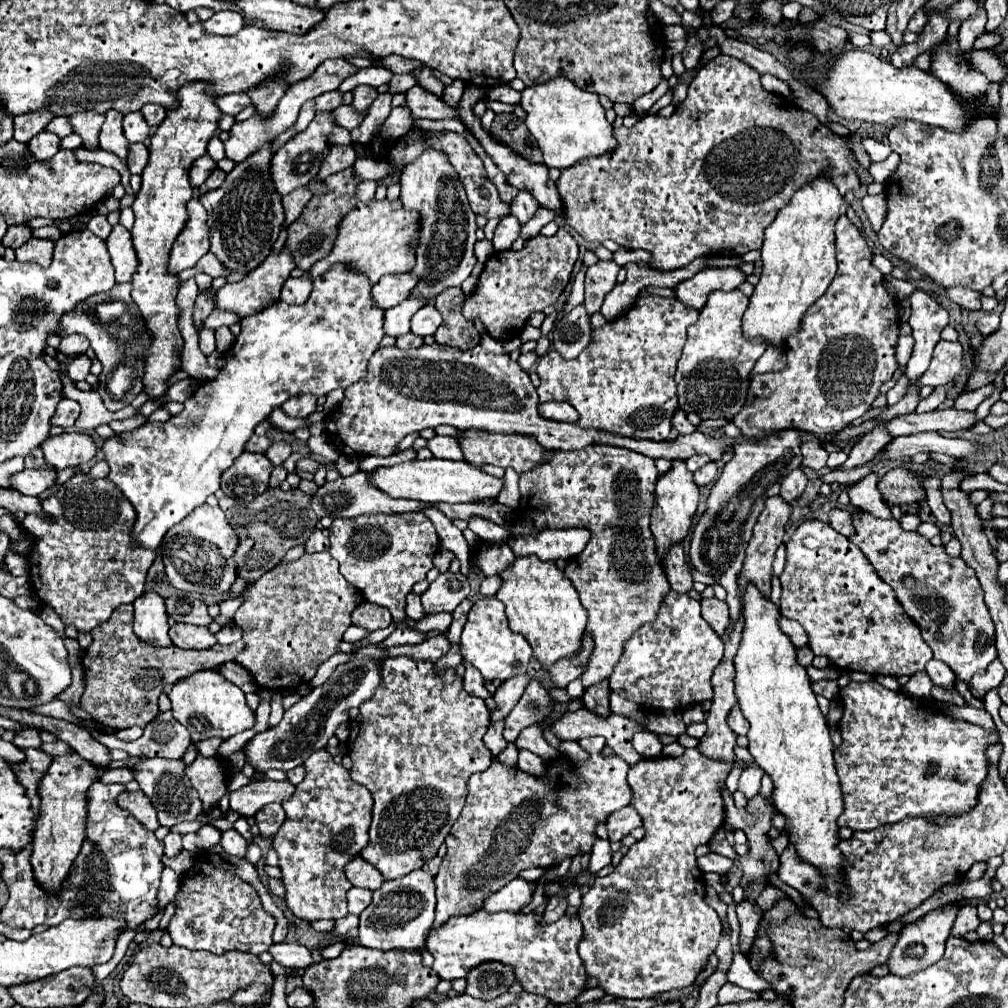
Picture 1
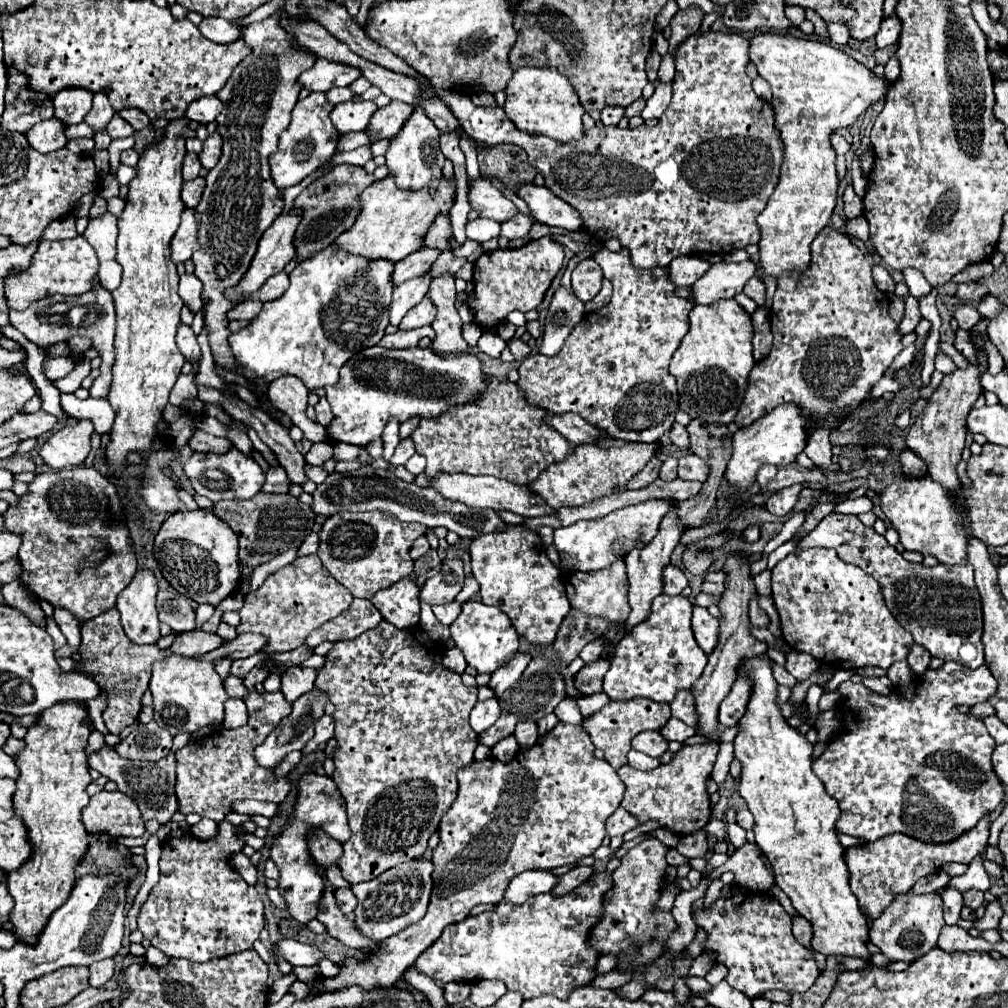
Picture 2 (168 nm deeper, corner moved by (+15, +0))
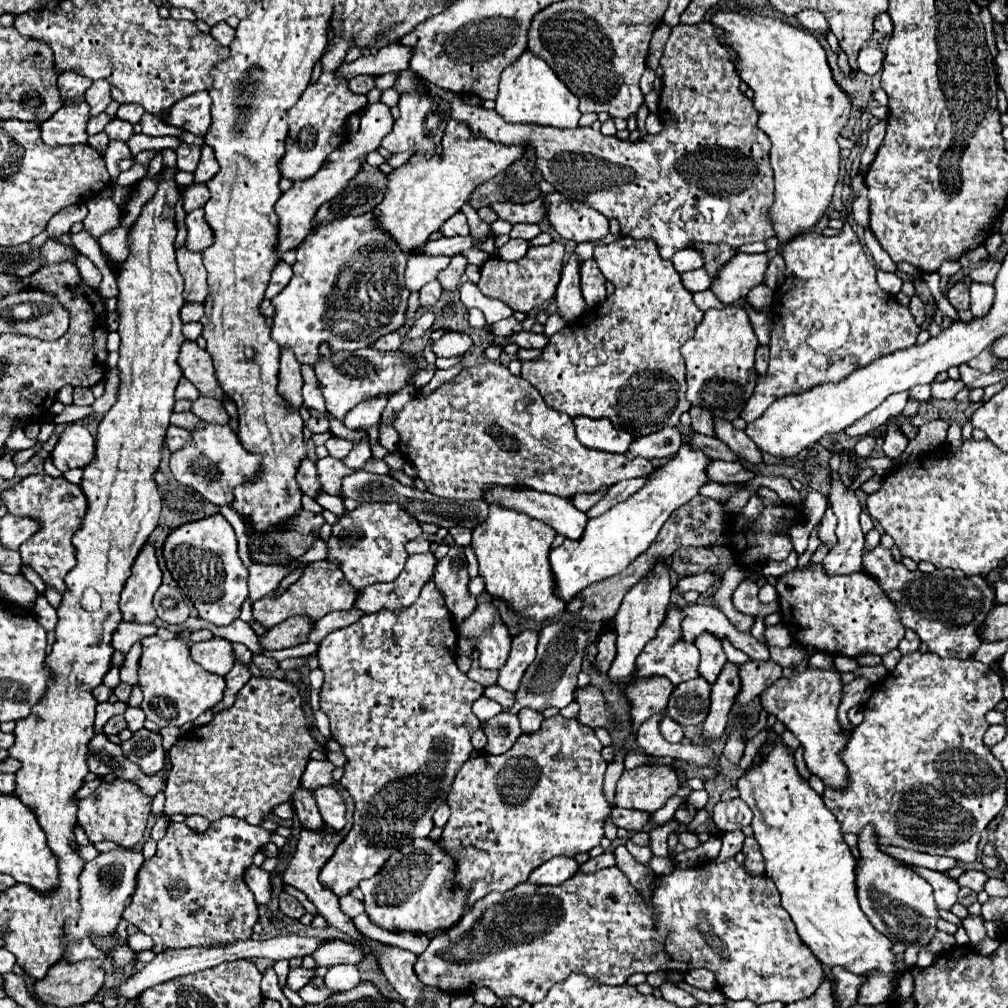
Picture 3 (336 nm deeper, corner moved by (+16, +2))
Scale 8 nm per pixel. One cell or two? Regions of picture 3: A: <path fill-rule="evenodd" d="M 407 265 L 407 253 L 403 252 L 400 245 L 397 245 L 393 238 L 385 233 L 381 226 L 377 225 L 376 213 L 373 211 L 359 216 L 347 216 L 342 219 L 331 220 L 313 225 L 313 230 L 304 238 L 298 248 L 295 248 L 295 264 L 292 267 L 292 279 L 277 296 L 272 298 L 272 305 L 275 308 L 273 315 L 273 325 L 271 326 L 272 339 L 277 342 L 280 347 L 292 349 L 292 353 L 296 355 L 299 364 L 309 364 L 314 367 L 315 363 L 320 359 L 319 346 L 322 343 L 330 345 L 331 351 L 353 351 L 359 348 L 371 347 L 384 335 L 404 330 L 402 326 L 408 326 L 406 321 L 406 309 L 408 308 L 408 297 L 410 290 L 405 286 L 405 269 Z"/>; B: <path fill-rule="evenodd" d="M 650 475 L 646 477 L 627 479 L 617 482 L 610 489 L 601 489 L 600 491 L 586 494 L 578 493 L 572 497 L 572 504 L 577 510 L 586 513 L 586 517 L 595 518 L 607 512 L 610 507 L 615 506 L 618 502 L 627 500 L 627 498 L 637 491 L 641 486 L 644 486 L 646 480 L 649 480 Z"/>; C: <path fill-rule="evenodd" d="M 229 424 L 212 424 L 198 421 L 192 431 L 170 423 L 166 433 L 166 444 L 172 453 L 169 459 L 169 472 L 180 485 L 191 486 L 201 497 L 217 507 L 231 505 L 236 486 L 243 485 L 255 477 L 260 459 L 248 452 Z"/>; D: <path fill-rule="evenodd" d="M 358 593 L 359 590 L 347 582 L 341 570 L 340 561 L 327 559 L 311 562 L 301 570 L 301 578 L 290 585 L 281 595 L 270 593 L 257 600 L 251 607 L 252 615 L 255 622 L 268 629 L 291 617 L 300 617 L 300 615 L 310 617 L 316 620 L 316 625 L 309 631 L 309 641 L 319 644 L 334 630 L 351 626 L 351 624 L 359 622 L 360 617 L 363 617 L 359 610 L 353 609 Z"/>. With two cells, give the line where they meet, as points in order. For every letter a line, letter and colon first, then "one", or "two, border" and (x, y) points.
A: one
B: two, border (607, 489), (596, 501), (584, 512)
C: two, border (191, 431), (190, 439), (180, 449), (176, 449), (172, 453)
D: two, border (352, 609), (334, 610), (326, 613), (316, 621)

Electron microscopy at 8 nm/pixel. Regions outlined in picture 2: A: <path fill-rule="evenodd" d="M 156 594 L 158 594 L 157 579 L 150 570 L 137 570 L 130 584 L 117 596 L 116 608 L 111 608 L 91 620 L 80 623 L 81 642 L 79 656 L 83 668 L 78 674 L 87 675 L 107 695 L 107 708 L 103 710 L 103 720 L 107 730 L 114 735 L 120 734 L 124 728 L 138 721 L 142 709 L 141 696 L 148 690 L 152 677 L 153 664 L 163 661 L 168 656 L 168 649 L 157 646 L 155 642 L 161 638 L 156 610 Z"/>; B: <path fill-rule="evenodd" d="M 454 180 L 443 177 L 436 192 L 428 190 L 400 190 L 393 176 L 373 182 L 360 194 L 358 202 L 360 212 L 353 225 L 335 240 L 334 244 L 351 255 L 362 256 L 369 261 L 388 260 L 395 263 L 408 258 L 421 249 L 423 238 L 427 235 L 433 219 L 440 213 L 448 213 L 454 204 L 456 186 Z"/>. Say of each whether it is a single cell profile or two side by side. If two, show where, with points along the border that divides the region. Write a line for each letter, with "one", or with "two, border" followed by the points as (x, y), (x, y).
A: two, border (116, 606), (116, 610), (119, 613), (119, 622), (124, 633), (135, 643), (154, 644)
B: one

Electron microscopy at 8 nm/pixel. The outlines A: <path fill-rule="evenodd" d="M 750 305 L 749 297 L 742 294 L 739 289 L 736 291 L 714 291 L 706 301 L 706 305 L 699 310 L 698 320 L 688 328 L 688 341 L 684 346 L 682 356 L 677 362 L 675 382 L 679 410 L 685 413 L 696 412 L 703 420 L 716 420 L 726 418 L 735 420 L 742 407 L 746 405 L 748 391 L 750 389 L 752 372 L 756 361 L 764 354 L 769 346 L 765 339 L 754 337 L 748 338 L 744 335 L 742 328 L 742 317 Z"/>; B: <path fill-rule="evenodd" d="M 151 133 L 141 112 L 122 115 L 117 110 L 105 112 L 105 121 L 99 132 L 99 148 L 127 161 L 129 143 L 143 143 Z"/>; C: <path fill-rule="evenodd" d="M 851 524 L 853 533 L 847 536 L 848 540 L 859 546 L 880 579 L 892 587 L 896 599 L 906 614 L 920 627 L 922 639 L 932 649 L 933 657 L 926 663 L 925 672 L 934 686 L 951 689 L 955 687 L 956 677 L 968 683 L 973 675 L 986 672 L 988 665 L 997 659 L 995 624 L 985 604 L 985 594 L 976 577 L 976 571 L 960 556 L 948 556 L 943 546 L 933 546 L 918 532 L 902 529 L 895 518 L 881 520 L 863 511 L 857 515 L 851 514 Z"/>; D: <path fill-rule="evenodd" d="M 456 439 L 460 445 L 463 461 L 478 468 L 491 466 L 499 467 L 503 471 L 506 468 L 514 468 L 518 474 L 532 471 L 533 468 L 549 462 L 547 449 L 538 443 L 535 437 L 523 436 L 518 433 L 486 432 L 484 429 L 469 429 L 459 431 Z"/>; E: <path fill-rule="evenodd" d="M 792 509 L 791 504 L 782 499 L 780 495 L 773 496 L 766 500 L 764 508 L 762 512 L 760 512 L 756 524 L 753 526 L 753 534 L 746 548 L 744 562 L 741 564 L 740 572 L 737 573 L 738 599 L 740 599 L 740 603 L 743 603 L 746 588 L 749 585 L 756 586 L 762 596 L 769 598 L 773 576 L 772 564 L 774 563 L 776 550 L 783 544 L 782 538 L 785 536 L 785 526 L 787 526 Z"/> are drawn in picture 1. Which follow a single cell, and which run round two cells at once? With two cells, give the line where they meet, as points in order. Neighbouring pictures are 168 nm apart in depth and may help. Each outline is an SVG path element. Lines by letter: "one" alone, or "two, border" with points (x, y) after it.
A: one
B: two, border (124, 115), (122, 119), (122, 133), (129, 142)
C: two, border (933, 657), (943, 661), (956, 676)
D: one
E: one

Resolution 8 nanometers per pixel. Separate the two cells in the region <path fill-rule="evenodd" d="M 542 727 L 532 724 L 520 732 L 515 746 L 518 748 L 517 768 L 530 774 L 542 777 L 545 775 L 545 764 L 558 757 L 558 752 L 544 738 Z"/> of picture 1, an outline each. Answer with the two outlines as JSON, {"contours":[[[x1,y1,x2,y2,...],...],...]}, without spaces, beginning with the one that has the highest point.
{"contours":[[[532,724,520,732,516,739,515,746,518,749,526,749,533,754,540,756,545,761,552,761,558,757,558,752,544,738,542,727]],[[518,749,517,768,530,774,530,776,542,777,545,775,547,761,526,749]]]}

